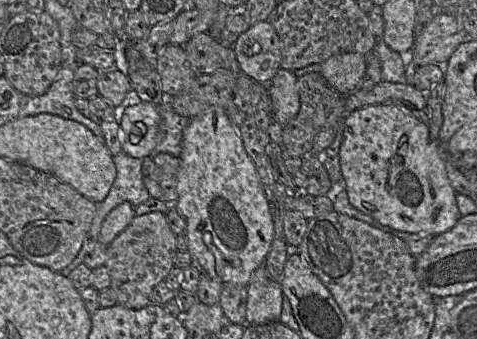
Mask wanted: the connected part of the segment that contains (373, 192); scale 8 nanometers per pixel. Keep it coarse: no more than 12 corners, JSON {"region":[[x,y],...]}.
{"region":[[396,105],[344,118],[349,202],[382,225],[458,222],[448,157]]}

